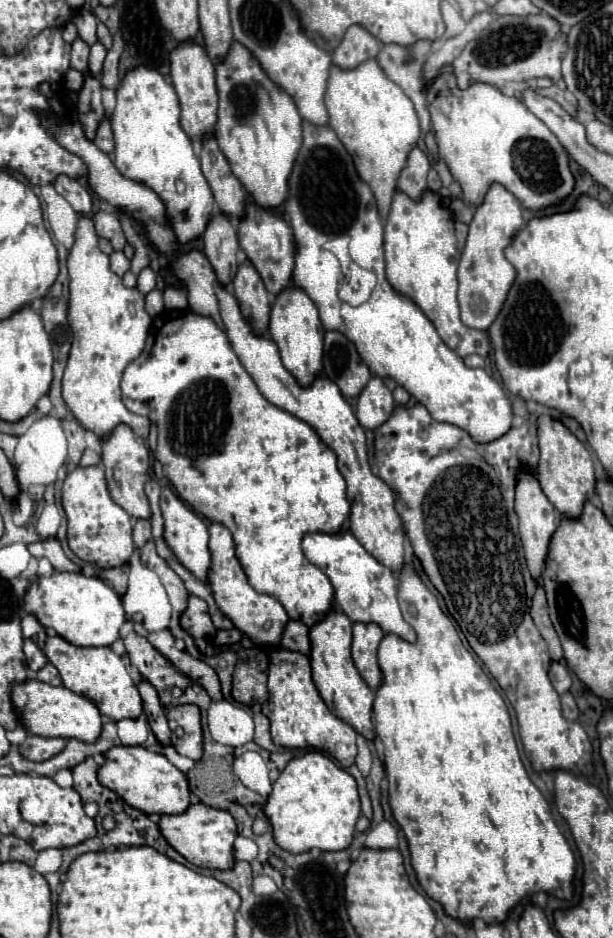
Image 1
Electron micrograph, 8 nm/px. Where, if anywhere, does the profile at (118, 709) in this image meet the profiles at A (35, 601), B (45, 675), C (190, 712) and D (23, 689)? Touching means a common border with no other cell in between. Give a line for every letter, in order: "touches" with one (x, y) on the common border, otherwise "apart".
A: touches (79, 645)
B: touches (57, 671)
C: apart
D: touches (85, 697)

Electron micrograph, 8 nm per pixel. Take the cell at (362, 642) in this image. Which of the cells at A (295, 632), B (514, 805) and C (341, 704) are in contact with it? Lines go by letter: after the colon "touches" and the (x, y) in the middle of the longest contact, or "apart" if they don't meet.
A: apart
B: touches (378, 663)
C: touches (355, 664)

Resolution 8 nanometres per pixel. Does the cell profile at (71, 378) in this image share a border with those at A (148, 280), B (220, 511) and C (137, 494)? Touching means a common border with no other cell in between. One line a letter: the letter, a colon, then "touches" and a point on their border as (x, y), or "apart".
A: touches (139, 291)
B: touches (121, 378)
C: touches (129, 427)

